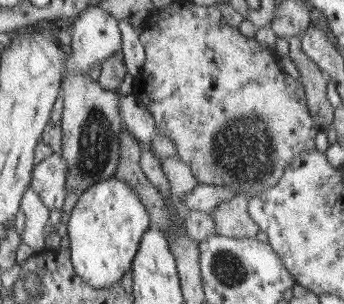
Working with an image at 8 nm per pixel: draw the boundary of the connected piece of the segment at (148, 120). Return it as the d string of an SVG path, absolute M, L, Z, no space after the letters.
M133 95L122 97L120 117L124 128L142 145L148 145L157 132L155 119Z

